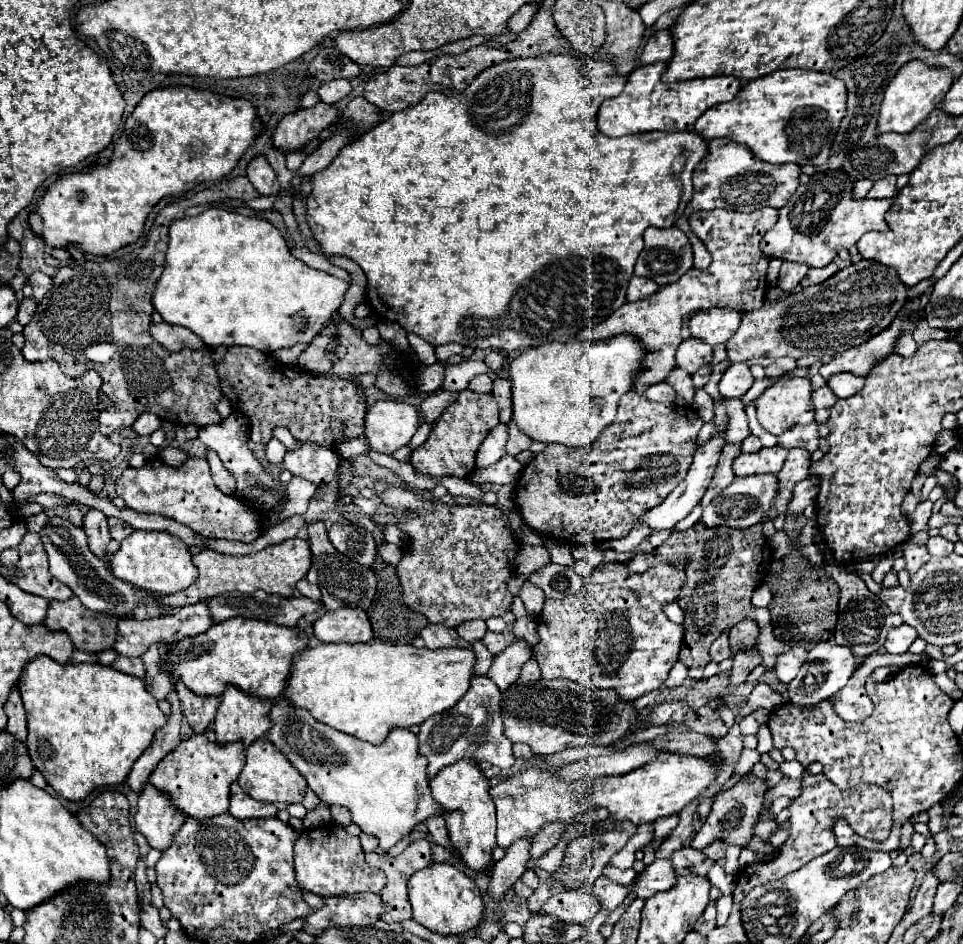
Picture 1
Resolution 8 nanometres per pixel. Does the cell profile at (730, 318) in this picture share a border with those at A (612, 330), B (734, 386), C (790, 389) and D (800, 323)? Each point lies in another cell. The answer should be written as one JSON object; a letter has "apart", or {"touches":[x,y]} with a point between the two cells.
{"A":{"touches":[720,307]},"B":"apart","C":"apart","D":{"touches":[736,329]}}

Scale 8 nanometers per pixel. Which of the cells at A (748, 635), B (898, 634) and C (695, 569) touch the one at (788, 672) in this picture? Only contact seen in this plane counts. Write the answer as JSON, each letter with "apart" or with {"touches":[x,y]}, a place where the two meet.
{"A":"apart","B":"apart","C":{"touches":[779,655]}}

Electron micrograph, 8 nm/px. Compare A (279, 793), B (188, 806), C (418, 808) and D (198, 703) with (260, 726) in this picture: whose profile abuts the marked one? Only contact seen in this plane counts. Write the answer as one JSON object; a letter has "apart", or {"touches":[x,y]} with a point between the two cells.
{"A":{"touches":[254,741]},"B":{"touches":[231,741]},"C":{"touches":[270,719]},"D":{"touches":[215,712]}}

